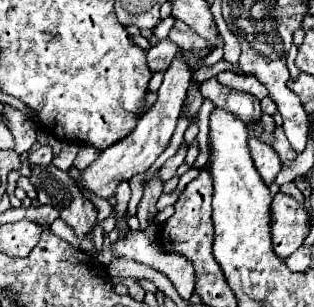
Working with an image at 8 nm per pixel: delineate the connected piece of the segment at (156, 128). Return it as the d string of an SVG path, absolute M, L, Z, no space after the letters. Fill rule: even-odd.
M177 53L175 61L165 71L165 77L157 91L157 101L153 103L153 107L139 117L135 129L127 137L123 137L121 141L113 143L107 149L103 149L99 159L93 161L85 171L81 171L81 183L85 187L89 187L95 195L109 199L111 195L115 195L115 187L123 179L131 179L135 173L145 173L155 163L155 159L167 149L167 145L171 141L171 135L177 127L177 119L183 109L183 101L185 101L189 83L191 83L191 69L187 67L187 61L183 61L181 53Z

